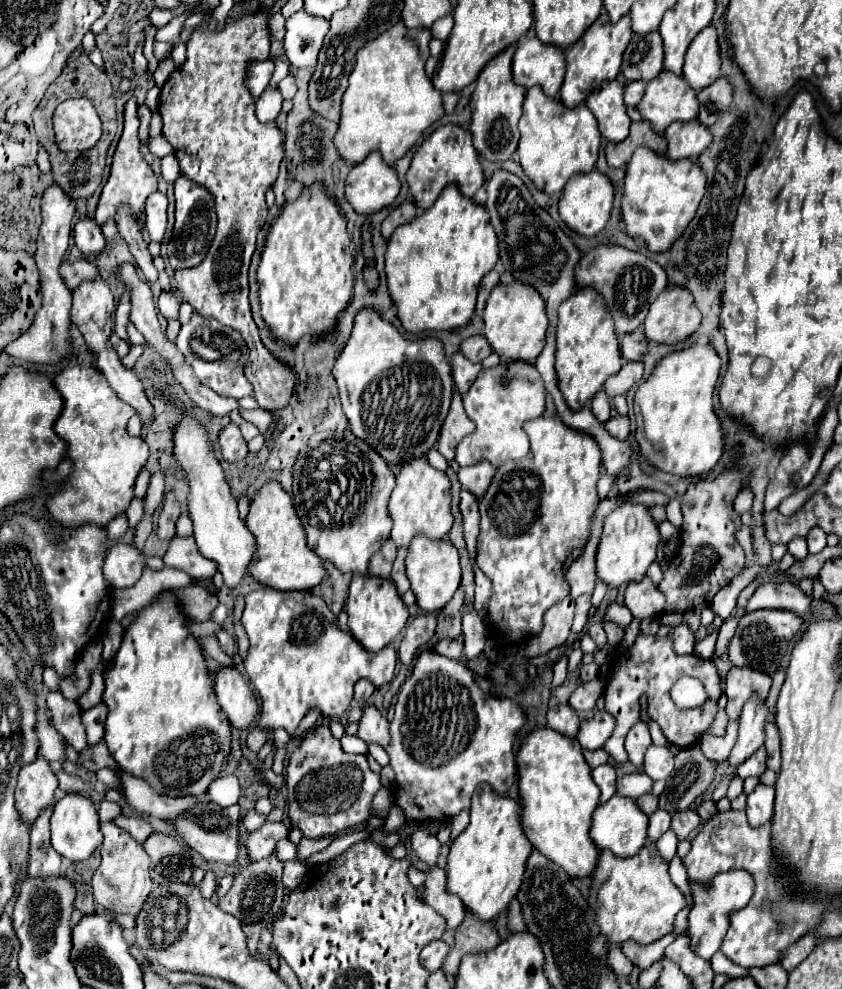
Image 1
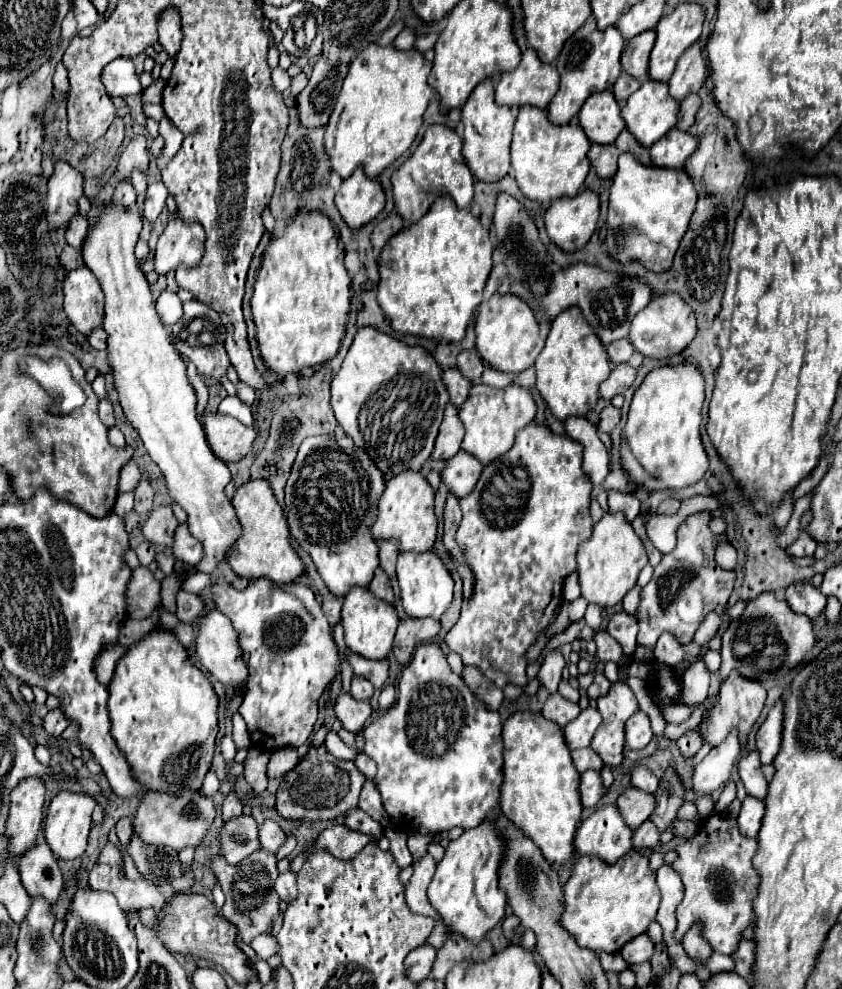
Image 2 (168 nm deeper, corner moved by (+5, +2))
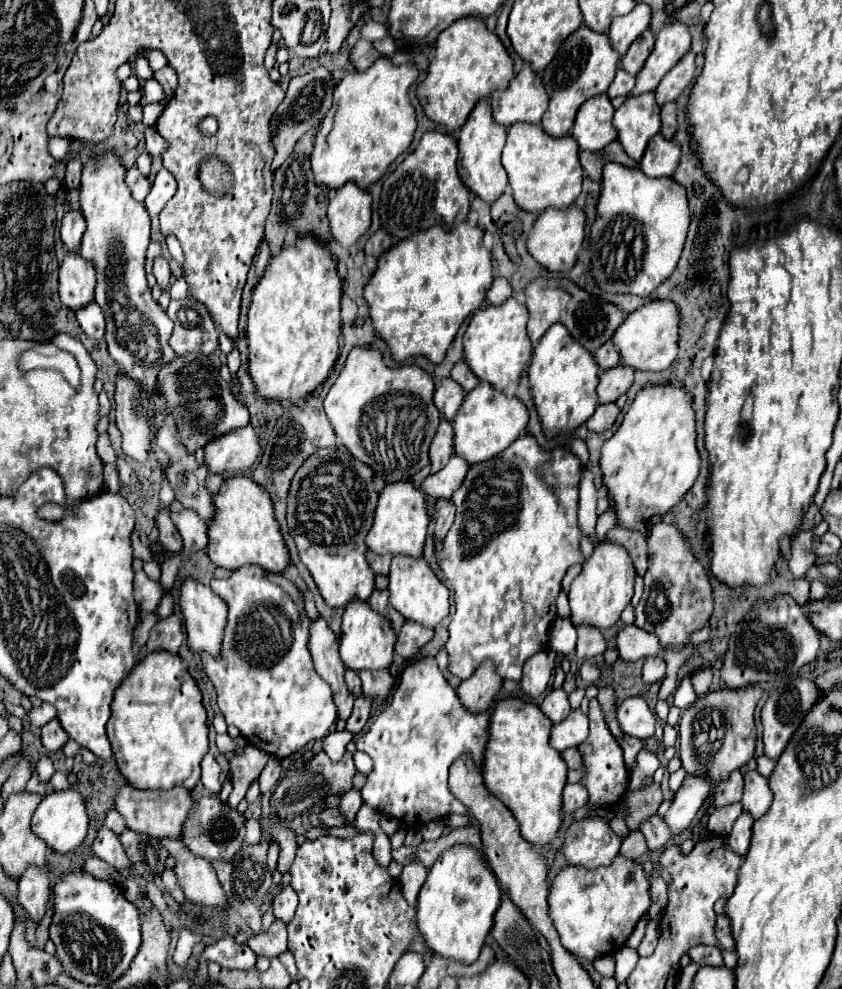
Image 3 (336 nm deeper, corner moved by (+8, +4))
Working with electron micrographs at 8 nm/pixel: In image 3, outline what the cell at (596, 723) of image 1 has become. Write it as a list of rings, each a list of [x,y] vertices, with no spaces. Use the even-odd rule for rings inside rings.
[[[572,710],[566,720],[554,724],[550,744],[558,752],[582,744],[588,736],[588,716],[582,710]]]

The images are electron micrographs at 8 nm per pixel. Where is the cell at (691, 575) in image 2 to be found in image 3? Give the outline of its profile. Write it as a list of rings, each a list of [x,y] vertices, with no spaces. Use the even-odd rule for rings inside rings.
[[[660,522],[650,530],[648,536],[648,572],[644,574],[644,594],[634,608],[636,626],[658,636],[662,648],[682,648],[692,632],[700,630],[712,614],[712,586],[706,570],[694,556],[692,544],[672,522]]]

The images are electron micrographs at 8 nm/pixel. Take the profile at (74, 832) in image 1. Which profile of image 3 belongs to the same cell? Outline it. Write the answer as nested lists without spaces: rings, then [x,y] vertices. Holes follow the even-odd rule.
[[[54,790],[54,792],[46,794],[32,816],[32,830],[54,852],[66,854],[66,852],[76,850],[82,844],[82,840],[86,838],[86,830],[88,830],[88,814],[86,814],[84,798],[76,790],[62,790],[62,792]]]

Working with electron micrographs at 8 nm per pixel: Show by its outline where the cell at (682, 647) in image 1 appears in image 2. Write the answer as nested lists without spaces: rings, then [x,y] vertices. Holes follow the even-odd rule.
[[[663,634],[659,638],[653,654],[659,664],[665,664],[669,668],[675,668],[677,664],[683,662],[683,646],[671,634]]]

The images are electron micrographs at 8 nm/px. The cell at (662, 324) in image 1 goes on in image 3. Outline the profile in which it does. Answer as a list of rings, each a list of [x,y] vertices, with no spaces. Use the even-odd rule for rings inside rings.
[[[652,300],[638,310],[630,312],[620,324],[618,332],[612,336],[616,344],[622,364],[628,364],[636,370],[666,370],[678,356],[678,340],[680,340],[680,308],[672,300]]]

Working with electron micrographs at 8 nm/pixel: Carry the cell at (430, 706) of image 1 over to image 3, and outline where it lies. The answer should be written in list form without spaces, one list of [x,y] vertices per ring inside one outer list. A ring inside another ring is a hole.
[[[432,656],[420,658],[412,662],[400,674],[400,684],[390,698],[390,704],[376,716],[370,730],[356,740],[356,750],[366,752],[372,762],[374,770],[368,774],[366,786],[360,790],[362,800],[372,806],[374,810],[396,818],[404,826],[422,826],[430,820],[444,818],[450,814],[468,816],[468,808],[448,792],[448,768],[452,760],[468,754],[472,756],[476,768],[482,772],[484,766],[484,750],[488,744],[488,724],[490,724],[490,710],[474,714],[466,710],[456,694],[456,690],[448,684],[448,680],[440,674],[436,660]]]

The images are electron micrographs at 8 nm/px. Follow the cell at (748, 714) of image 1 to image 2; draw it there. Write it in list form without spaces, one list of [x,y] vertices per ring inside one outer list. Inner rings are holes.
[[[731,732],[723,744],[715,746],[705,758],[701,764],[695,766],[693,770],[693,792],[697,796],[711,796],[715,794],[717,790],[721,790],[729,776],[731,776],[731,770],[735,766],[735,760],[739,758],[741,754],[741,748],[739,748],[739,738],[735,732]]]

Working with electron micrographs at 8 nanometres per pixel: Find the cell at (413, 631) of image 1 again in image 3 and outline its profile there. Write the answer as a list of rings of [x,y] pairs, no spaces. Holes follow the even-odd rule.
[[[406,620],[400,628],[400,634],[398,634],[398,640],[396,640],[396,654],[400,654],[402,658],[406,660],[412,660],[418,650],[428,642],[432,640],[434,636],[434,630],[432,628],[424,628],[412,620]]]

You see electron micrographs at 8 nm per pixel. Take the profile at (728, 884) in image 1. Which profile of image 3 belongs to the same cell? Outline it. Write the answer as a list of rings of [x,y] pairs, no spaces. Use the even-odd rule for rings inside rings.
[[[694,946],[694,948],[690,948],[688,956],[692,958],[692,962],[696,962],[700,966],[722,966],[720,948],[716,948],[716,946]]]

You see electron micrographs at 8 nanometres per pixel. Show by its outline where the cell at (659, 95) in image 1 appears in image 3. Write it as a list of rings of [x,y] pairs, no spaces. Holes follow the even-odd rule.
[[[644,92],[640,96],[628,96],[624,104],[614,112],[614,126],[626,154],[640,162],[648,140],[662,128],[656,94]]]

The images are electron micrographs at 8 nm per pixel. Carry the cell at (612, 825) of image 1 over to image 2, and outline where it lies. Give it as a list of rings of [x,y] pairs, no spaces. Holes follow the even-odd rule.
[[[607,804],[581,822],[575,834],[575,848],[581,856],[595,856],[607,864],[615,864],[633,848],[631,836],[633,830],[625,826],[617,806]]]

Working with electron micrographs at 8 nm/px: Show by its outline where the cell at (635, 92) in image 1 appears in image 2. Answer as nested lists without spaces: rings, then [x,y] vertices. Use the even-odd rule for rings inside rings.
[[[621,74],[619,78],[617,78],[617,82],[615,82],[615,86],[613,86],[613,94],[615,94],[615,100],[617,102],[623,102],[623,100],[627,100],[635,90],[639,90],[639,86],[641,86],[641,82],[639,80],[635,80],[635,78],[631,78],[629,74]]]

